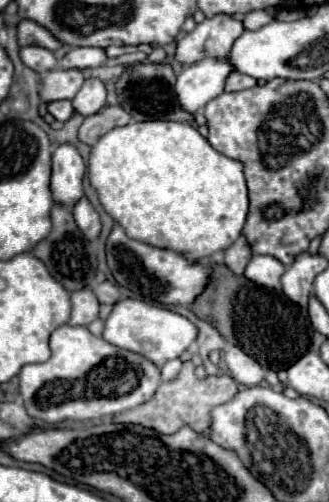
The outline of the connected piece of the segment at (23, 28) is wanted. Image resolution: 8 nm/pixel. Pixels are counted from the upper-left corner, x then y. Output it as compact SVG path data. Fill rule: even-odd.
M19 21L17 25L17 35L19 35L19 45L39 45L51 51L57 51L61 47L61 41L57 41L57 37L53 37L53 33L49 33L49 29L45 29L43 25L37 25L35 21Z

